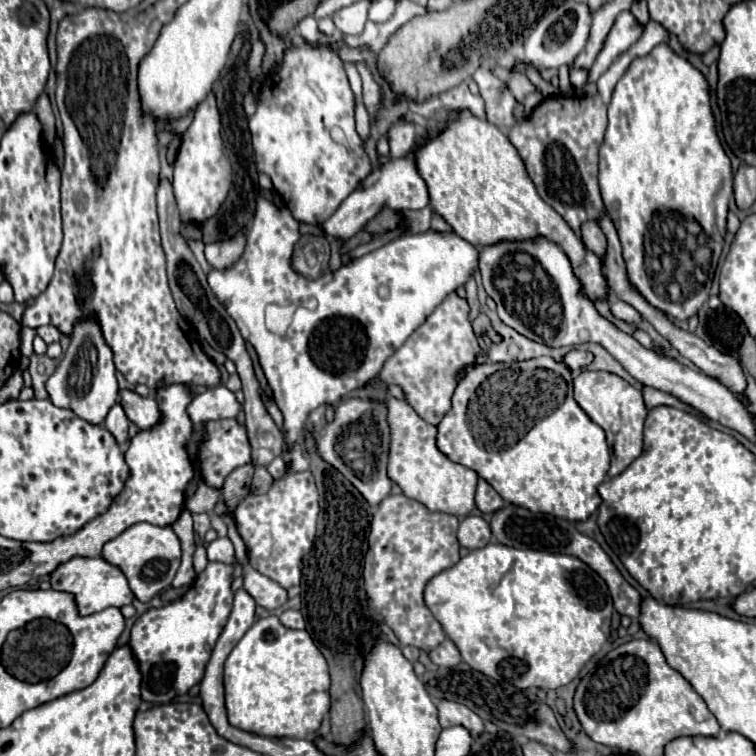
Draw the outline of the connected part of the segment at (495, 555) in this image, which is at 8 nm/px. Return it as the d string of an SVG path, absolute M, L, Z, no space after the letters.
M491 541L481 549L469 551L455 567L431 577L423 597L471 669L519 689L539 687L547 691L571 683L611 633L613 601L607 585L591 567L573 555L515 549Z

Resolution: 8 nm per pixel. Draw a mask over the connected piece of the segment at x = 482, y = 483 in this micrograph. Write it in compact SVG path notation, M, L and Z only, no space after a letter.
M479 479L475 491L475 505L481 513L495 513L497 509L503 507L503 499L485 479Z

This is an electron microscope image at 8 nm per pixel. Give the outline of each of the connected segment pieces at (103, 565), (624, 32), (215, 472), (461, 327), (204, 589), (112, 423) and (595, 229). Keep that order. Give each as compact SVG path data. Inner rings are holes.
M73 557L71 561L59 565L51 573L51 587L57 589L57 591L73 593L81 615L91 615L91 613L103 611L107 607L123 607L123 605L129 605L135 599L129 585L127 585L125 575L115 565L107 563L101 557L95 557L95 559Z
M621 11L607 35L607 41L597 55L593 67L589 69L589 83L595 83L601 73L609 69L609 65L623 53L627 51L643 33L643 25L635 21L631 11Z
M219 419L219 421L207 421L201 431L195 431L199 435L199 473L203 481L213 487L221 489L227 475L235 471L241 465L251 463L251 445L247 439L247 429L237 419Z
M453 291L425 319L425 323L411 333L407 343L387 359L379 371L379 379L383 383L399 385L405 401L417 411L417 415L431 425L439 425L443 415L451 409L451 395L459 379L465 377L465 367L479 357L479 351L481 347L469 321L469 303Z
M209 563L205 571L197 575L197 583L193 581L179 601L159 609L147 609L141 617L137 617L131 627L129 647L139 663L143 701L165 705L201 683L215 641L219 639L233 607L231 573L231 565Z
M119 401L111 407L111 411L107 413L103 425L115 435L115 439L119 441L119 445L125 445L125 441L129 439L129 437L127 437L129 419L127 419L127 415L125 415L125 411L123 411L123 407L121 407Z
M587 221L583 223L581 227L581 233L583 233L583 243L589 251L593 251L595 255L601 257L601 261L605 261L605 255L607 255L607 239L601 231L601 227L593 221Z

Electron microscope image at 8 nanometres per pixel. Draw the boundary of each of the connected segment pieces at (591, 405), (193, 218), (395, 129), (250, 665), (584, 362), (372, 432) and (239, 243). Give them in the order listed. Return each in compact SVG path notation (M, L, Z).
M583 371L581 375L575 375L573 385L575 385L575 401L579 403L579 407L607 433L607 443L611 445L613 451L609 477L615 477L641 455L643 423L647 417L643 395L619 375L611 375L607 371Z
M209 95L197 107L189 129L183 133L183 141L181 141L177 161L173 167L175 171L173 171L171 183L175 189L175 199L177 199L181 219L187 219L197 225L205 223L219 211L231 185L231 163L223 153L221 119L219 119L219 111L217 111L213 95Z
M395 123L387 137L391 145L391 157L405 157L415 143L415 127L411 123Z
M275 615L257 619L225 661L225 707L237 729L267 735L311 739L329 711L327 661L307 631L287 629Z
M571 351L571 353L567 353L565 359L563 359L563 363L565 363L569 369L573 369L573 371L591 365L591 361L593 361L593 353L591 353L591 351Z
M345 399L335 411L335 419L323 427L319 455L341 471L359 493L377 507L391 491L391 479L387 477L387 453L389 453L389 425L387 425L387 407L385 403L363 401L363 399Z
M239 233L229 241L207 245L205 247L205 259L215 269L227 269L239 259L239 255L243 253L243 247L245 247L245 233Z

